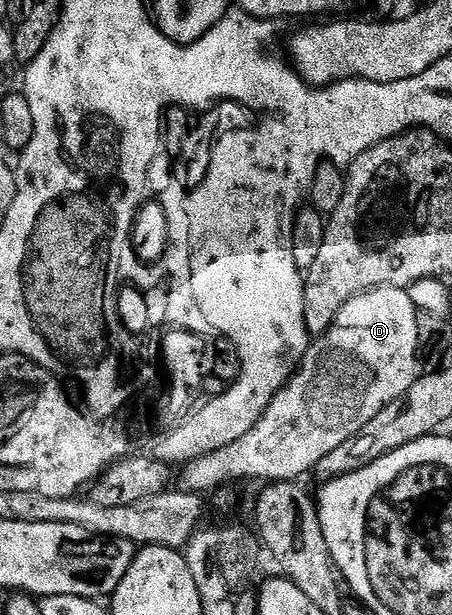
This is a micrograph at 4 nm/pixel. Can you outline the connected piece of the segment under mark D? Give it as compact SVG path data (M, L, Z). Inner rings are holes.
M372 288L369 292L360 292L354 298L350 298L350 302L346 302L346 306L342 306L342 310L337 314L335 320L332 321L331 328L324 335L315 337L309 343L308 353L300 360L296 371L292 373L291 378L284 385L284 389L272 399L270 406L253 423L256 425L253 428L246 429L237 440L229 439L221 446L220 450L214 450L213 453L206 454L204 457L194 458L179 469L179 491L197 494L205 494L204 492L212 491L212 493L215 493L217 490L220 490L215 490L215 488L220 488L223 484L232 484L235 480L260 480L259 482L290 480L296 482L304 478L300 476L306 475L307 472L311 473L315 469L316 464L322 462L322 458L326 458L326 454L330 454L330 450L338 450L338 446L342 446L342 442L354 438L358 434L358 430L362 430L362 426L366 426L366 422L370 422L370 418L374 418L374 414L378 414L378 410L390 406L390 402L402 398L410 390L410 386L414 386L414 382L422 372L420 347L418 346L418 318L416 314L417 310L414 302L410 302L407 291L403 288Z

